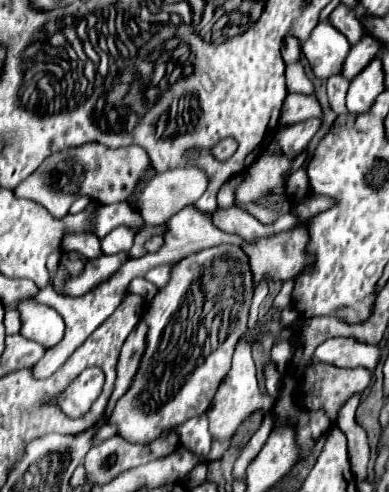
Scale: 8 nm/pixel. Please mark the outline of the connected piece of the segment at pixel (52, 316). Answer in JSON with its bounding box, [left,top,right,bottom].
[18,299,64,349]

